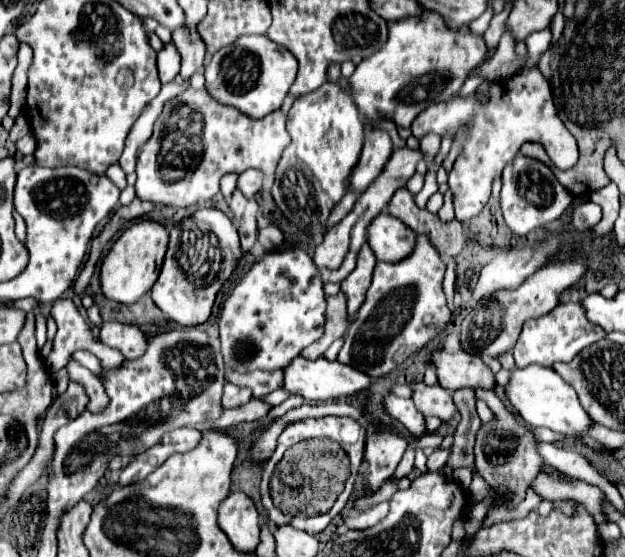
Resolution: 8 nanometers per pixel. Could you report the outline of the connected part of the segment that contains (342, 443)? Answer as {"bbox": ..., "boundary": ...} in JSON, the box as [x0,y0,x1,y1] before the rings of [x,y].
{"bbox":[261,417,365,525],"boundary":[[[351,417],[305,419],[301,423],[289,425],[279,437],[277,449],[263,471],[261,499],[269,521],[275,525],[287,525],[297,515],[313,517],[329,511],[343,493],[347,481],[357,479],[363,449],[365,429]]]}

